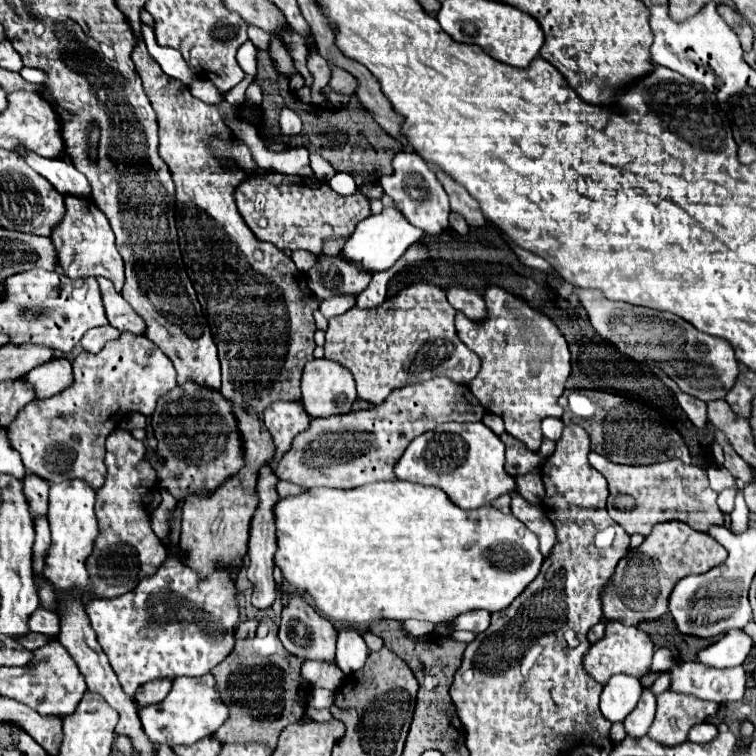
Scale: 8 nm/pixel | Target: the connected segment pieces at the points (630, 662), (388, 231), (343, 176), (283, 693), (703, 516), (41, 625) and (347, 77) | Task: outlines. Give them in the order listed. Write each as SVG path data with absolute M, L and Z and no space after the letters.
M606 621L606 635L598 643L590 647L590 651L584 657L584 669L590 677L594 677L598 683L606 685L608 679L616 673L626 673L632 677L644 677L646 671L650 669L654 655L654 645L650 637L636 627L628 627L618 621Z
M384 207L382 213L370 215L356 225L356 231L344 245L344 255L350 263L362 267L364 271L386 271L404 255L412 243L420 241L422 235L422 229L410 225L410 221L406 221L406 217L396 207Z
M337 172L327 184L340 195L351 195L358 189L354 178L348 172Z
M252 639L238 641L234 651L220 665L216 665L212 669L212 675L216 679L216 687L218 687L224 703L230 709L230 719L222 725L222 729L218 729L214 733L214 737L220 743L264 743L264 745L274 749L282 729L286 725L292 725L294 721L298 721L302 717L302 713L306 711L306 705L308 705L310 685L300 675L302 663L304 663L302 657L294 657L282 645L278 645L274 653L260 653L252 645Z
M598 453L588 455L590 465L608 481L608 515L628 533L648 535L656 523L682 521L696 531L708 531L710 525L724 525L724 513L716 507L716 493L710 493L706 471L686 465L680 459L654 463L646 467L616 465Z
M36 609L30 617L30 629L44 635L58 635L60 629L60 617L56 613L50 613L46 609Z
M332 69L330 87L342 95L354 95L354 89L358 89L358 81L354 81L354 75L346 73L344 69Z

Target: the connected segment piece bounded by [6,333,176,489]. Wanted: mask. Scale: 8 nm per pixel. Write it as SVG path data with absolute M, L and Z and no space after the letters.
M122 333L120 339L108 341L102 353L83 351L72 367L72 387L46 401L28 403L18 411L6 431L24 467L38 477L50 483L80 477L82 481L90 481L94 489L100 489L106 479L106 437L128 411L152 415L158 397L176 387L176 371L172 361L148 337L134 333Z

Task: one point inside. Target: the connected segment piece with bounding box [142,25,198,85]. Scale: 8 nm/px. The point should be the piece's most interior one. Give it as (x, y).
(172, 63)

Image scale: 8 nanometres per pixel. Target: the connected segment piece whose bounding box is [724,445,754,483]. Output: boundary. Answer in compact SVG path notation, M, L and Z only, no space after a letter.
M724 445L724 467L734 475L734 479L740 479L742 483L749 483L753 480L753 469L738 457L738 453L732 451L730 445Z

